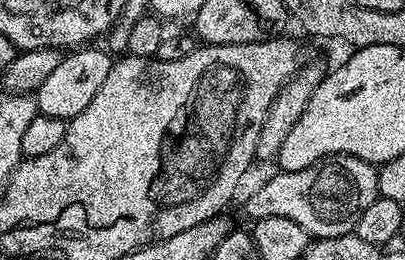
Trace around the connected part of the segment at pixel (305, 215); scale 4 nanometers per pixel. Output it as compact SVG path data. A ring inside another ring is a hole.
M335 154L321 158L300 172L274 172L274 175L246 202L250 220L284 216L300 224L311 239L339 238L355 229L358 218L379 197L378 170L362 158Z

